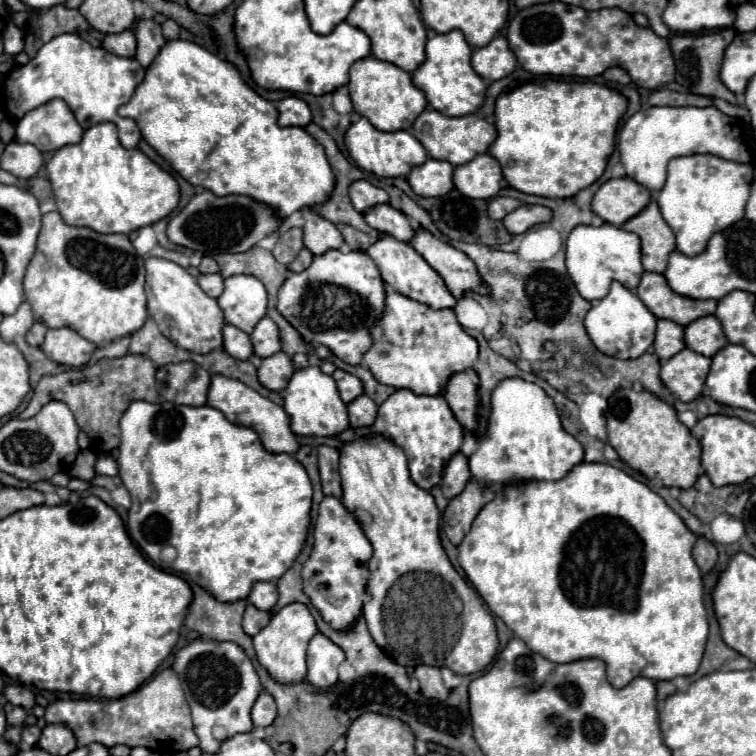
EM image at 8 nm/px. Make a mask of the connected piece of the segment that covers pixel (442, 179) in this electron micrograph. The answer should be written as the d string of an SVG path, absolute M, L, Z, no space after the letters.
M428 158L424 164L412 168L408 184L418 196L444 196L454 188L452 170L450 162Z

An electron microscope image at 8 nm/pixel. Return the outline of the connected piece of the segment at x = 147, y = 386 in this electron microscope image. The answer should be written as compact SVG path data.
M126 354L114 360L100 360L94 366L86 366L80 370L68 370L56 376L42 376L38 386L34 388L34 396L28 402L26 410L22 410L16 418L32 418L36 412L50 400L60 400L68 404L72 410L76 424L84 430L92 442L92 448L110 452L120 444L120 426L118 420L128 408L132 400L158 402L156 390L156 364L148 356Z

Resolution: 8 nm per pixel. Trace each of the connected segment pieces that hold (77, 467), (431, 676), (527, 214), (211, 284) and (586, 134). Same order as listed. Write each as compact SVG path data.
M80 450L80 454L76 456L76 462L70 470L70 476L90 482L96 476L94 464L96 464L96 454L92 450Z
M418 666L414 670L414 678L420 682L420 692L426 698L446 700L450 696L450 690L442 682L440 668L434 668L434 666Z
M524 204L524 206L518 206L516 210L512 210L504 220L504 228L510 232L510 234L522 234L526 232L528 228L536 226L536 224L542 224L542 222L550 222L552 218L552 210L546 208L546 206L534 206L534 204Z
M200 274L198 284L210 298L218 298L224 290L224 278L220 274Z
M548 80L548 88L540 84L524 84L512 92L500 94L496 100L496 130L498 138L488 150L502 166L504 180L524 192L544 198L570 198L594 184L614 150L614 138L620 116L626 112L626 98L606 86L594 82Z

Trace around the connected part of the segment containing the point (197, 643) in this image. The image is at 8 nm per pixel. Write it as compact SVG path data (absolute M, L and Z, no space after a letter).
M196 638L174 654L172 670L180 678L186 702L192 710L194 732L202 752L216 754L224 740L238 732L252 730L250 710L262 692L262 684L250 658L238 644Z

